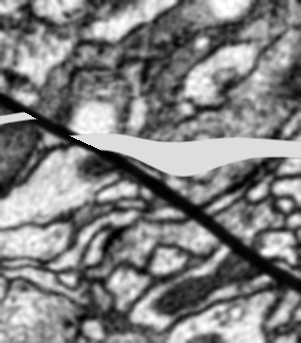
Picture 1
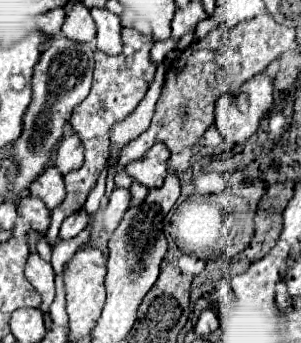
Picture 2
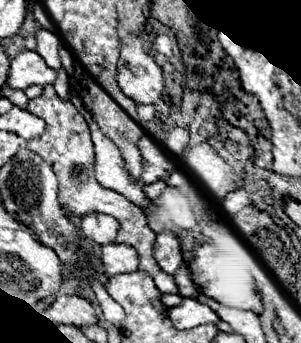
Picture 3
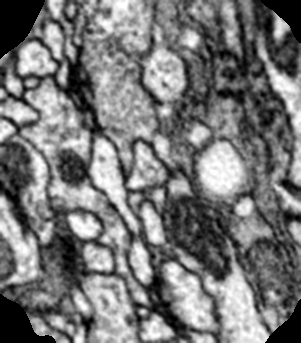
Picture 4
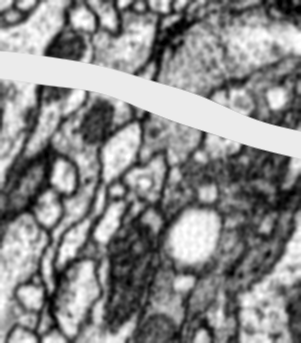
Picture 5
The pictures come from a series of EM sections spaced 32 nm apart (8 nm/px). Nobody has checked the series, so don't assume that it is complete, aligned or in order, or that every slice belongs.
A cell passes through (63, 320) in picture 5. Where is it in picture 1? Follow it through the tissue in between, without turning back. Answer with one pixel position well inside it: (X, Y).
(27, 242)

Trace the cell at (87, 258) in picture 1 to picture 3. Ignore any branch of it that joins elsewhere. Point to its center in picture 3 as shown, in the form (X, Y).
(168, 250)

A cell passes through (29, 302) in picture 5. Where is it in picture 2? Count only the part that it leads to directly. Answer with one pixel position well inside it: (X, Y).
(42, 276)

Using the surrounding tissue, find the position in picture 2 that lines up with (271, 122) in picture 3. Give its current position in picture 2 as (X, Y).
(273, 252)

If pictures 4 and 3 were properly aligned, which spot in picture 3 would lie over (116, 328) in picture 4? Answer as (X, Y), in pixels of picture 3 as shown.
(149, 326)

